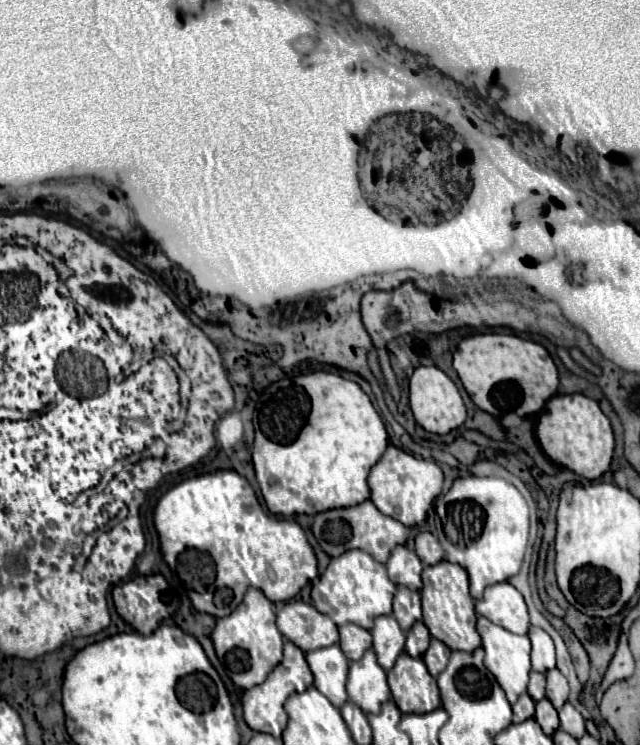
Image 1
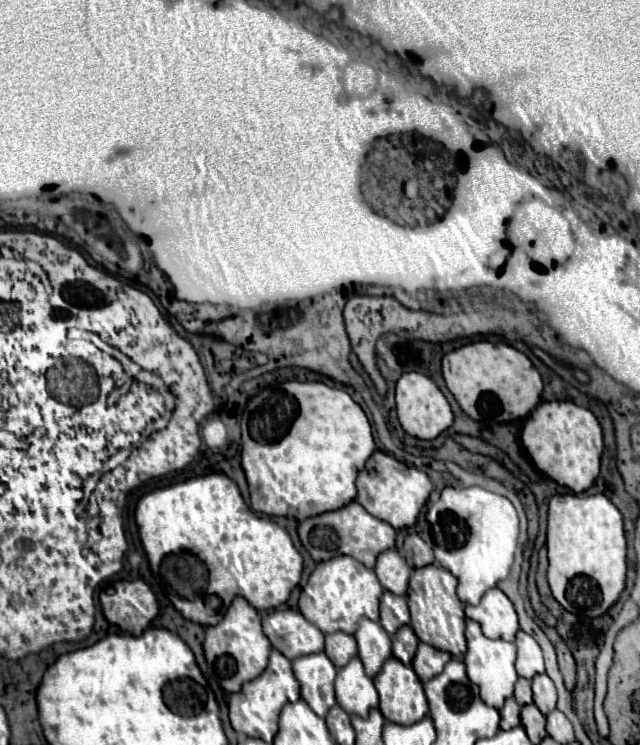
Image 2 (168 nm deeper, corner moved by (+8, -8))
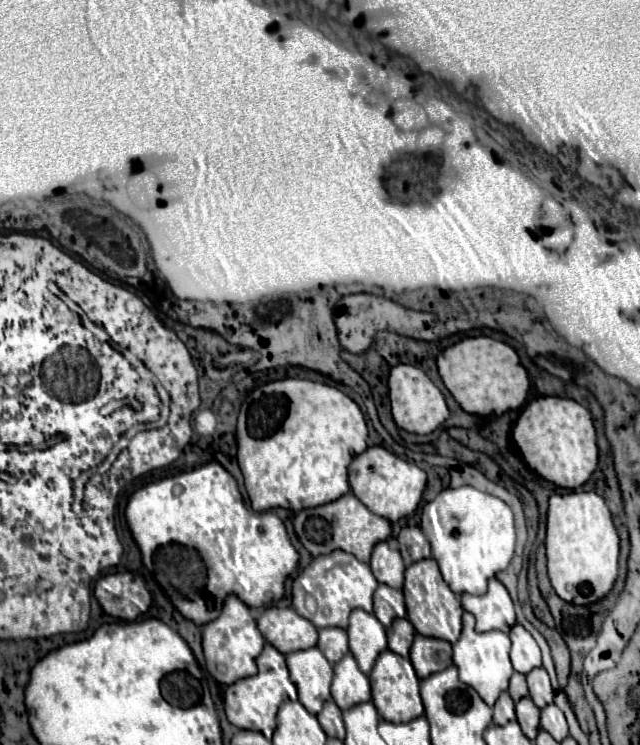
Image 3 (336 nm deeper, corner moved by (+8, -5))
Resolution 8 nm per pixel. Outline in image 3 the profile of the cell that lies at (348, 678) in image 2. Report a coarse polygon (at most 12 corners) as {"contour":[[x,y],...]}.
{"contour":[[347,653],[333,667],[339,709],[371,701],[369,677]]}

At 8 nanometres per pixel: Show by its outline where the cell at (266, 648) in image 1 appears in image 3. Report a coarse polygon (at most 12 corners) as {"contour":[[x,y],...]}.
{"contour":[[235,595],[203,625],[207,671],[223,685],[257,673],[265,639]]}

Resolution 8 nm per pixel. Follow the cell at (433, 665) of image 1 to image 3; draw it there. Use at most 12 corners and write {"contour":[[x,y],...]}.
{"contour":[[415,635],[411,663],[421,679],[453,663],[451,643]]}

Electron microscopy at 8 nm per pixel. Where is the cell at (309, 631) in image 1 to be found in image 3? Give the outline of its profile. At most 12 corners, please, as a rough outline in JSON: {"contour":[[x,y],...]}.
{"contour":[[291,607],[259,615],[263,637],[283,655],[311,649],[317,627]]}

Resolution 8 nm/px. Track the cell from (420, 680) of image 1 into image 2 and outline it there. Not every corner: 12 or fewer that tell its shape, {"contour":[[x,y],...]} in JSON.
{"contour":[[389,658],[373,678],[379,710],[415,724],[429,706],[413,668]]}

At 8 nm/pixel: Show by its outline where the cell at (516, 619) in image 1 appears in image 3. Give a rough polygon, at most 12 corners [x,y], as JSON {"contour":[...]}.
{"contour":[[491,579],[485,595],[461,597],[477,619],[475,629],[509,633],[513,601],[503,583]]}

